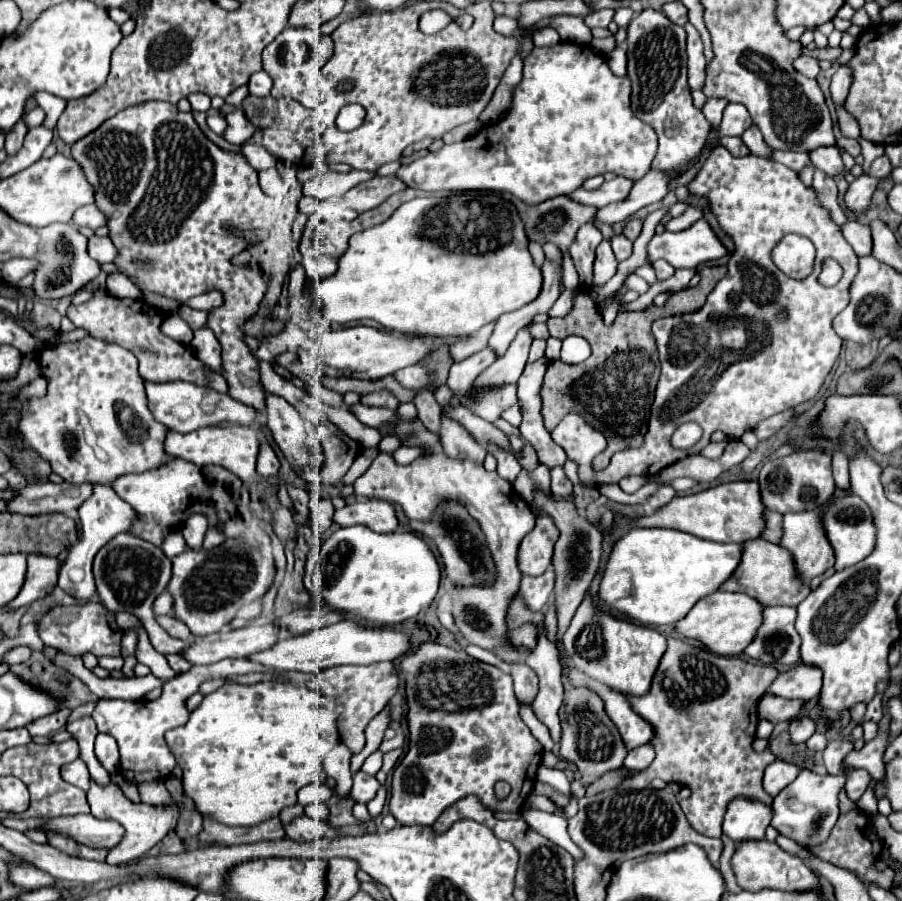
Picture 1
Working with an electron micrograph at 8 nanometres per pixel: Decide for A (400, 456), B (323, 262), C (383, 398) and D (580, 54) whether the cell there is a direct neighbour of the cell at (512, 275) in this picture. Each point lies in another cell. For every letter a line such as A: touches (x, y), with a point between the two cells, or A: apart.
A: apart
B: touches (331, 274)
C: apart
D: touches (436, 192)

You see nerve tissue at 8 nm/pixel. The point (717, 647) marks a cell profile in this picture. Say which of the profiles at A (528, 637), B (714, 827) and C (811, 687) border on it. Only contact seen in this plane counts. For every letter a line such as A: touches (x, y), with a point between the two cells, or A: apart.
A: apart
B: touches (707, 648)
C: apart

